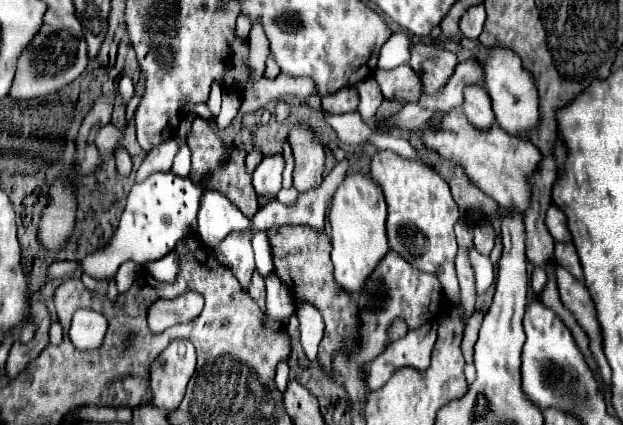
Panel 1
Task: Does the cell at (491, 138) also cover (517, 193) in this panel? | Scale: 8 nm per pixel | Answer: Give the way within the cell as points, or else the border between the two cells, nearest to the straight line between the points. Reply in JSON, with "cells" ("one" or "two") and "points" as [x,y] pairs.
{"cells":"one","points":[[502,146],[500,176]]}

